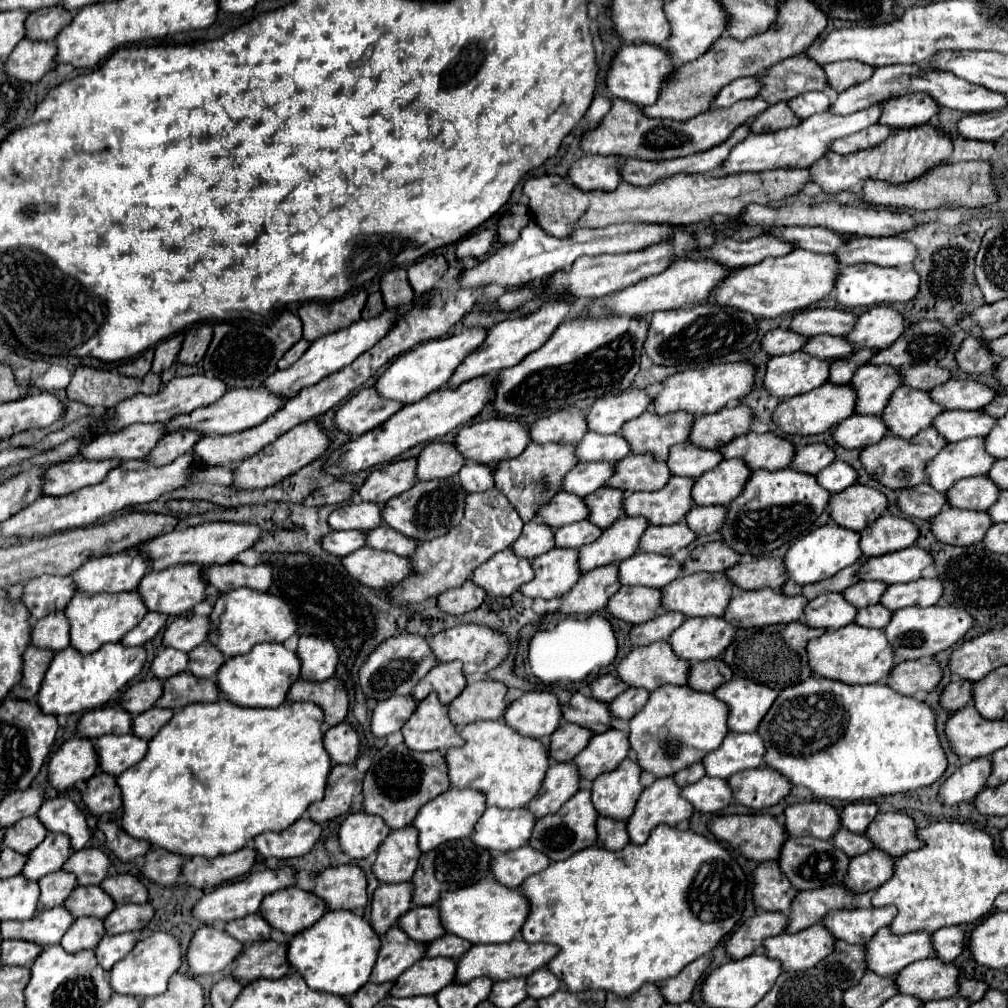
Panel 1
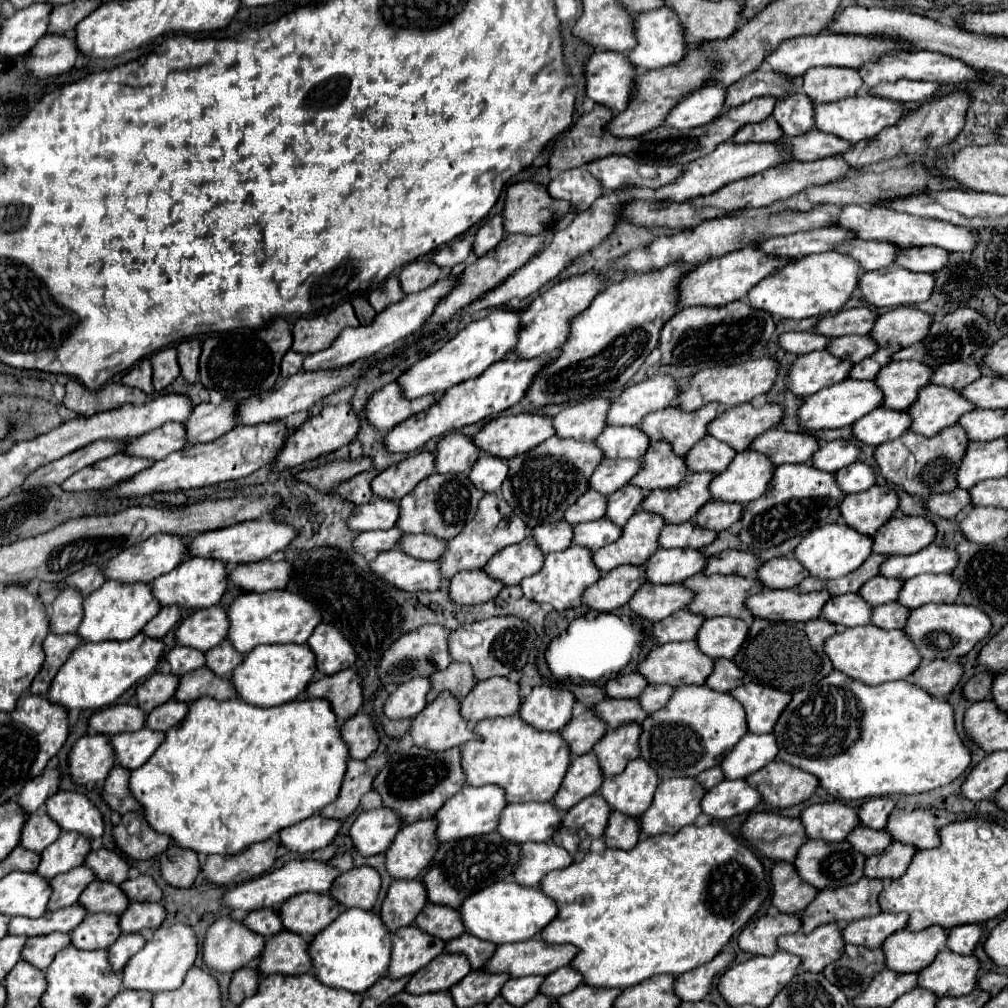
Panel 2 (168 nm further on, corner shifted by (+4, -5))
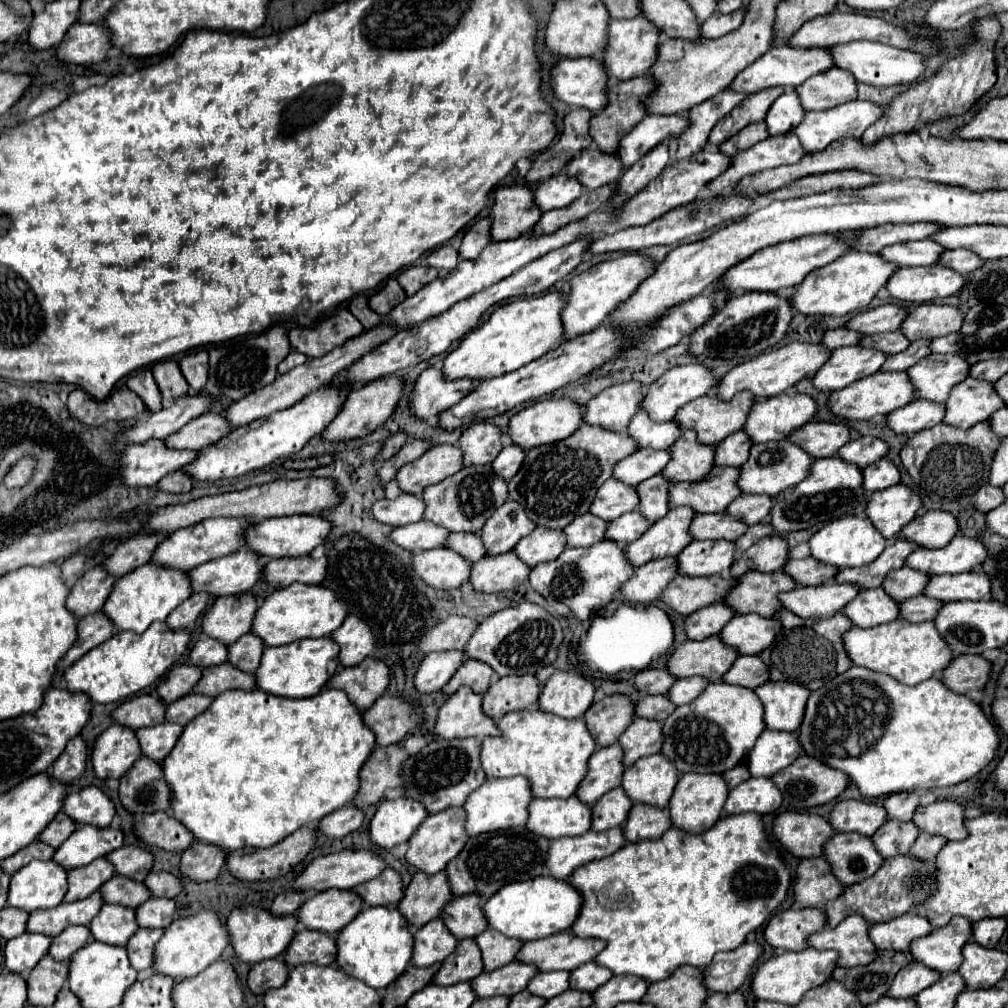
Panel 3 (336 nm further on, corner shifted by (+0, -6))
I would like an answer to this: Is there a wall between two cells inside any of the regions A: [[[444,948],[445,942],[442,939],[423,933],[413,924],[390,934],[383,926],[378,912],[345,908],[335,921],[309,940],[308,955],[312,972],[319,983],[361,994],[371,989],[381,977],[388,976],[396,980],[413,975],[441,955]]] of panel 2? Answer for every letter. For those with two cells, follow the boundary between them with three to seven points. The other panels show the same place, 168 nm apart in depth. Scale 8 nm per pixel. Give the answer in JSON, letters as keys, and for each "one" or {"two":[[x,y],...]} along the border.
{"A":{"two":[[391,934],[391,952],[386,970],[387,975]]}}

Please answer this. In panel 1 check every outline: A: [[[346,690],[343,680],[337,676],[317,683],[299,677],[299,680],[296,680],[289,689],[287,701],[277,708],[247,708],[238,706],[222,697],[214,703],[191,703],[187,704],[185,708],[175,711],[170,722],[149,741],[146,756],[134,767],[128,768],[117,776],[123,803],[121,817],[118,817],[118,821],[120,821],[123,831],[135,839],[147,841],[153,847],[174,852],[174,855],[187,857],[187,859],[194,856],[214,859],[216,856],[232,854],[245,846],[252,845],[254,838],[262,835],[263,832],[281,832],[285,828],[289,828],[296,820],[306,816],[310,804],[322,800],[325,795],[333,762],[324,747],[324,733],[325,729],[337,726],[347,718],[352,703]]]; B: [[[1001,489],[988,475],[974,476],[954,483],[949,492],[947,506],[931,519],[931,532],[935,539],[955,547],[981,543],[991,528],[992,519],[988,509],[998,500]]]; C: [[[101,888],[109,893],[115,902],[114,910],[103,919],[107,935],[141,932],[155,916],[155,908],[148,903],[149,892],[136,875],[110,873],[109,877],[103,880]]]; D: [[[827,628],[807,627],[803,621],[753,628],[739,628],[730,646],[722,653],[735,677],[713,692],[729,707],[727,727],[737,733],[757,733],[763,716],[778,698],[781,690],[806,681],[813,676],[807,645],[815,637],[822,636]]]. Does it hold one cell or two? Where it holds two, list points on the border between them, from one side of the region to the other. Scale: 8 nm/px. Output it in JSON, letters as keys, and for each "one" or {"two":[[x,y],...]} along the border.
{"A":{"two":[[287,701],[311,701],[315,703],[323,712],[322,727],[324,729]]},"B":{"two":[[947,505],[958,508],[985,509],[987,511]]},"C":{"two":[[147,903],[131,903],[115,905]]},"D":{"two":[[735,677],[746,677],[757,683],[763,683],[775,688],[779,692]]}}

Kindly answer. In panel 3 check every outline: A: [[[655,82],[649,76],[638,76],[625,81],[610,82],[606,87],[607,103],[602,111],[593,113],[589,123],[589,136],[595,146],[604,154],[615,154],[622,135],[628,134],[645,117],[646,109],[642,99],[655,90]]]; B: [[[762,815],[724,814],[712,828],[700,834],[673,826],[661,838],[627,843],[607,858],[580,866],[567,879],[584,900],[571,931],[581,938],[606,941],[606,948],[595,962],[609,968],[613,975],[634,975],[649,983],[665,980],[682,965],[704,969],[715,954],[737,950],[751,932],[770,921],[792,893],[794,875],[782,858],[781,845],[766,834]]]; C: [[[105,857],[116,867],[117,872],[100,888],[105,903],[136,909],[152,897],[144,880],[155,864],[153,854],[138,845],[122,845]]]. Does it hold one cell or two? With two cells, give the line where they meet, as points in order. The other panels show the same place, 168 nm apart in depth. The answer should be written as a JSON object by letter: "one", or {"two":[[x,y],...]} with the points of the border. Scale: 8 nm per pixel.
{"A":"one","B":"one","C":{"two":[[117,873],[130,878],[143,881]]}}

